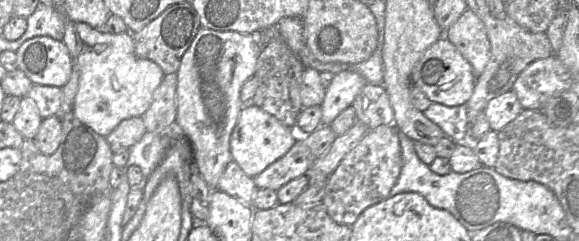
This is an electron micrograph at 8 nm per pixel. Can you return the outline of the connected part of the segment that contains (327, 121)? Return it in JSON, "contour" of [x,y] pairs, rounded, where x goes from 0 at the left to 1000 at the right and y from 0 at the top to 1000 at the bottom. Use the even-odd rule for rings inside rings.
{"contour":[[[596,290],[579,307],[554,432],[554,523],[568,523],[592,456],[608,440],[613,402],[632,349],[630,324],[610,295]]]}

